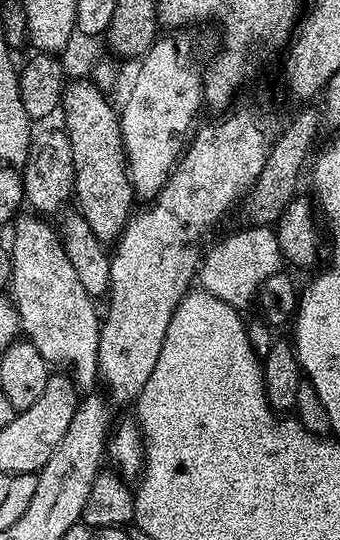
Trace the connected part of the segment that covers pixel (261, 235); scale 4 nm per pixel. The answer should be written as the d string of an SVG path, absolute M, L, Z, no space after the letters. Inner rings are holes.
M270 225L246 227L217 243L208 254L206 251L199 269L200 287L238 310L254 303L260 284L278 273L283 264L278 233Z

